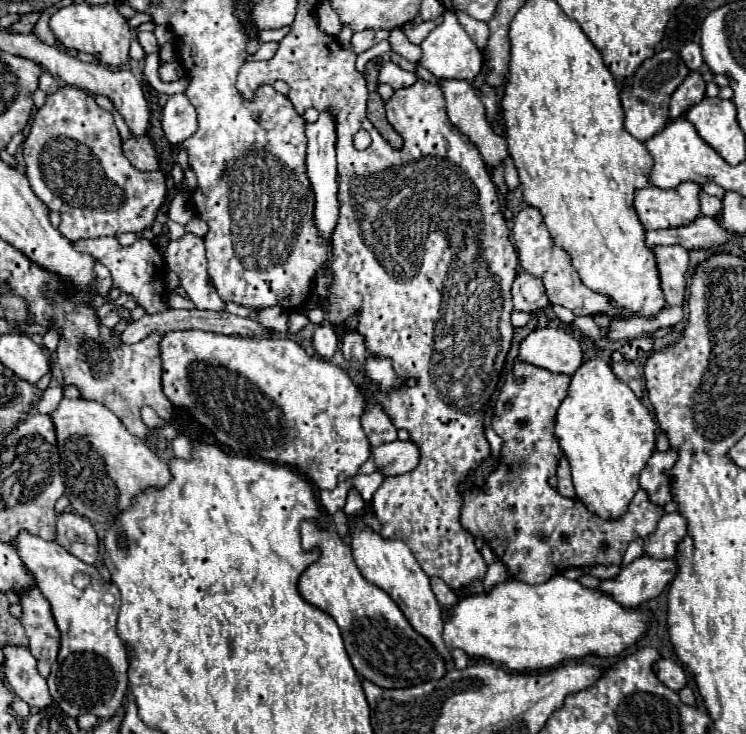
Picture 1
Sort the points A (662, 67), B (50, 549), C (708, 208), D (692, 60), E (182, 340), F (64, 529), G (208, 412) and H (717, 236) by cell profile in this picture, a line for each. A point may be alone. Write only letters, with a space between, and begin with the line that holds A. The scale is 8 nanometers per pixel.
A
B
C
D
E G
F
H

